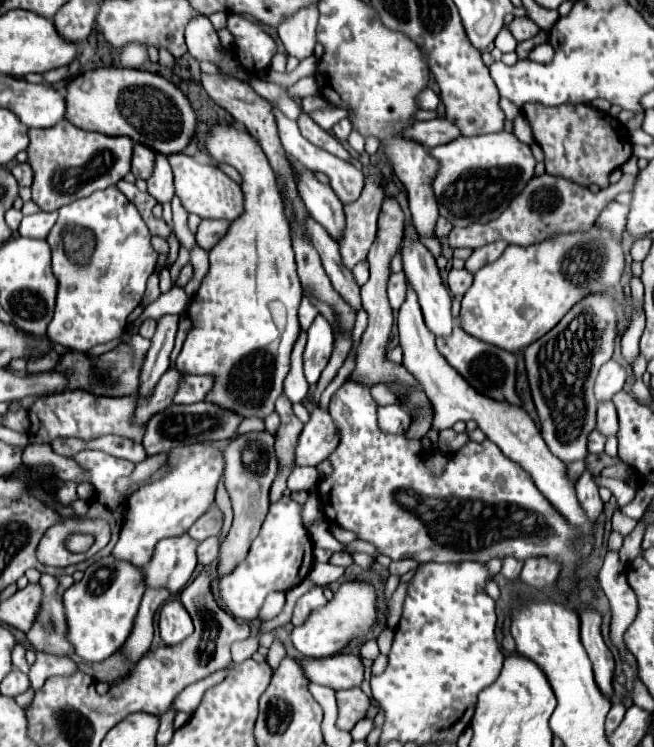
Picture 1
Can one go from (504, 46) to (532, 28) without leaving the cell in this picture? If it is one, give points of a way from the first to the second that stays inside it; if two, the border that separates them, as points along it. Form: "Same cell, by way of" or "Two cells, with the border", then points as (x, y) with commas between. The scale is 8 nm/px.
Two cells, with the border (507, 27), (509, 29), (510, 35), (513, 35), (513, 38), (517, 40), (518, 43)

